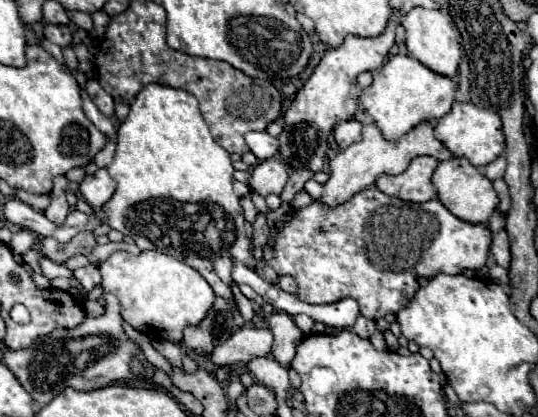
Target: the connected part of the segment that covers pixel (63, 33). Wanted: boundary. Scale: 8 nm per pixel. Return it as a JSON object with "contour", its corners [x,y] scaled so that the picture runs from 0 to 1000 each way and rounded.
{"contour":[[[84,58],[84,91],[117,110],[132,106],[132,77],[125,62],[102,62],[102,58]]]}

